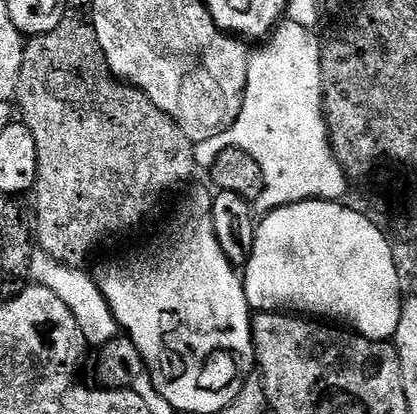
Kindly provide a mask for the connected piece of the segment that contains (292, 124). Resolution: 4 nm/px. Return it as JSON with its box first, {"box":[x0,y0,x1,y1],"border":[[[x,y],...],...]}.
{"box":[194,19,349,214],"border":[[[284,19],[262,45],[264,48],[248,55],[247,89],[237,122],[233,122],[229,130],[196,144],[194,148],[195,165],[201,170],[209,170],[217,156],[227,148],[236,148],[253,157],[257,166],[261,166],[263,175],[263,193],[253,201],[254,211],[259,214],[272,212],[287,204],[300,204],[303,200],[339,202],[347,192],[349,177],[333,154],[327,133],[327,119],[323,116],[323,50],[321,40],[315,35],[312,29]]]}

